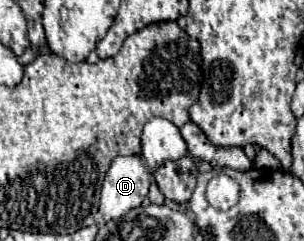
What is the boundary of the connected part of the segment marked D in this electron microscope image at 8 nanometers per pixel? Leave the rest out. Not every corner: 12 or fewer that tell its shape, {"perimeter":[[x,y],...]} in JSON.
{"perimeter":[[137,155],[115,157],[99,197],[109,223],[147,197],[149,173]]}

